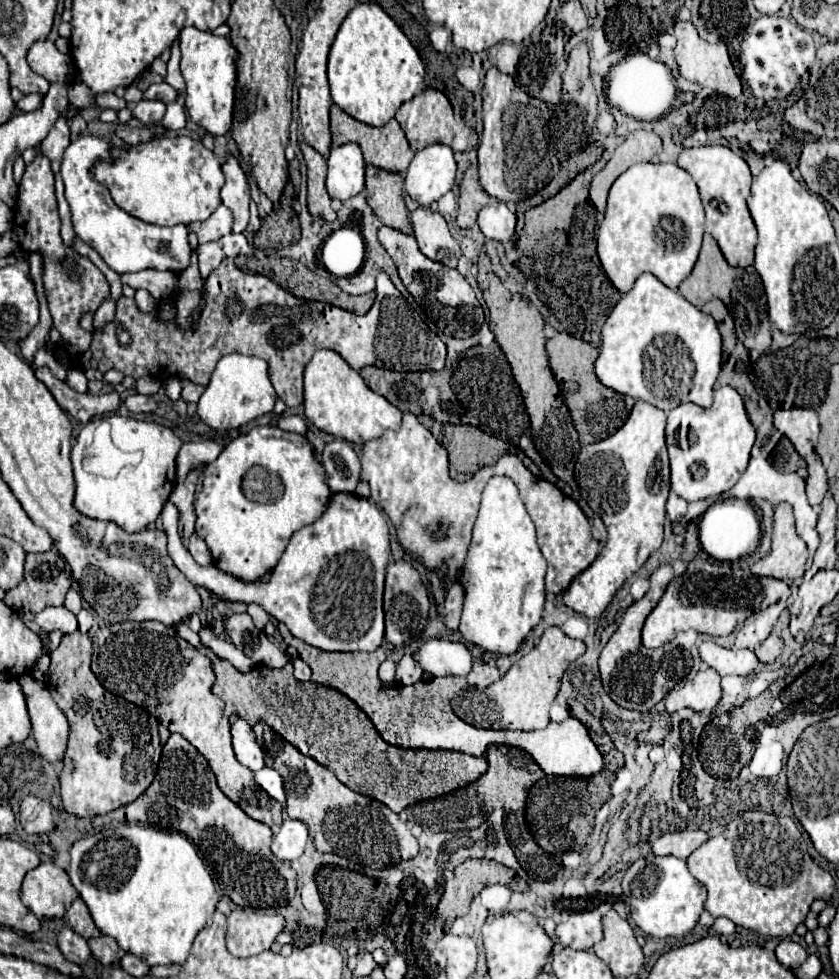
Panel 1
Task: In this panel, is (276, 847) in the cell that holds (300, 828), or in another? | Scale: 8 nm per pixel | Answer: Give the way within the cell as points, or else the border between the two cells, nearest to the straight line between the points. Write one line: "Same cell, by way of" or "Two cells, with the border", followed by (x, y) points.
Same cell, by way of (285, 839)

